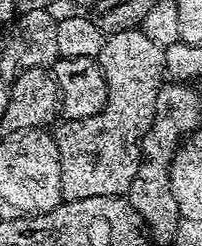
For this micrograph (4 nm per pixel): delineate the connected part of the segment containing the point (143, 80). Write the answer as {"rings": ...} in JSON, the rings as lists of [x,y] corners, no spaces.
{"rings":[[[139,28],[108,35],[96,60],[107,80],[107,104],[95,116],[70,118],[55,130],[61,197],[67,202],[87,200],[87,196],[128,195],[139,168],[141,141],[155,116],[155,96],[167,81],[165,47],[155,44]]]}

